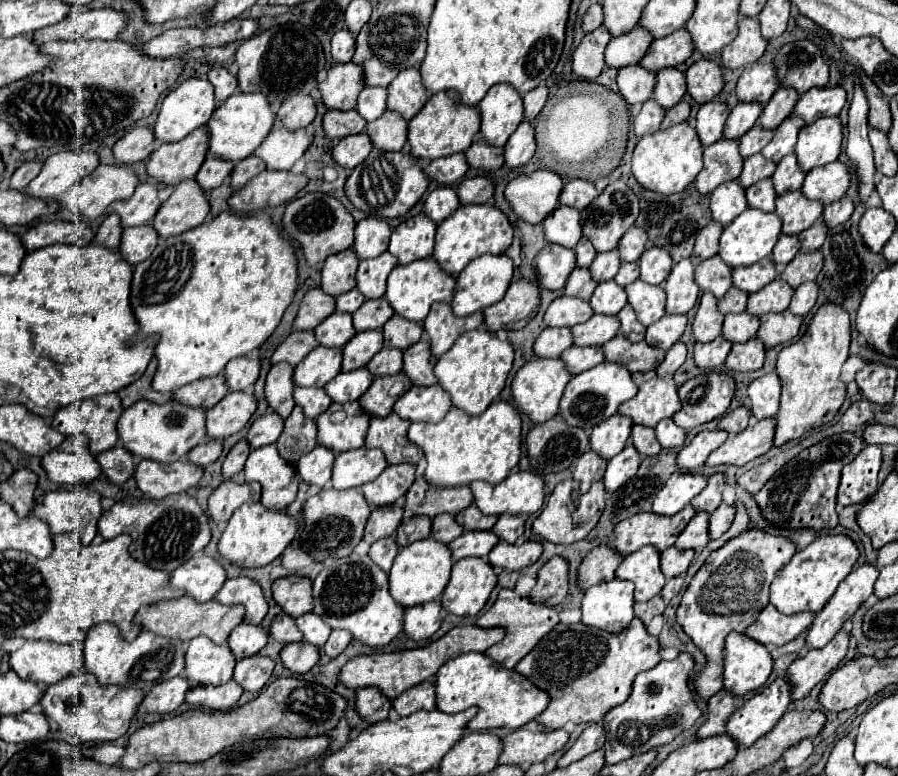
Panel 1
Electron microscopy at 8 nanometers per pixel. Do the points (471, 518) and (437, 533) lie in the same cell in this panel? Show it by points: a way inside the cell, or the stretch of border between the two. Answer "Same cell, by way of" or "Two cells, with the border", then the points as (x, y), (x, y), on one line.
Two cells, with the border (456, 516), (455, 519), (457, 520), (457, 523), (463, 524), (463, 527), (466, 530)

